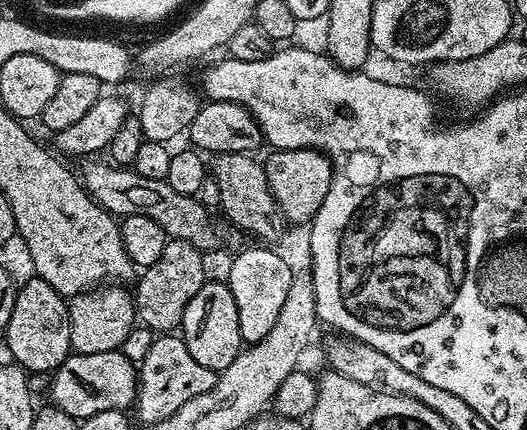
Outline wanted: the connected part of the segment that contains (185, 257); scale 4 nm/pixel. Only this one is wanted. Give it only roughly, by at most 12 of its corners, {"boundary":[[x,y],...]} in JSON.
{"boundary":[[166,241],[137,275],[136,318],[155,332],[181,327],[208,280],[203,251]]}

